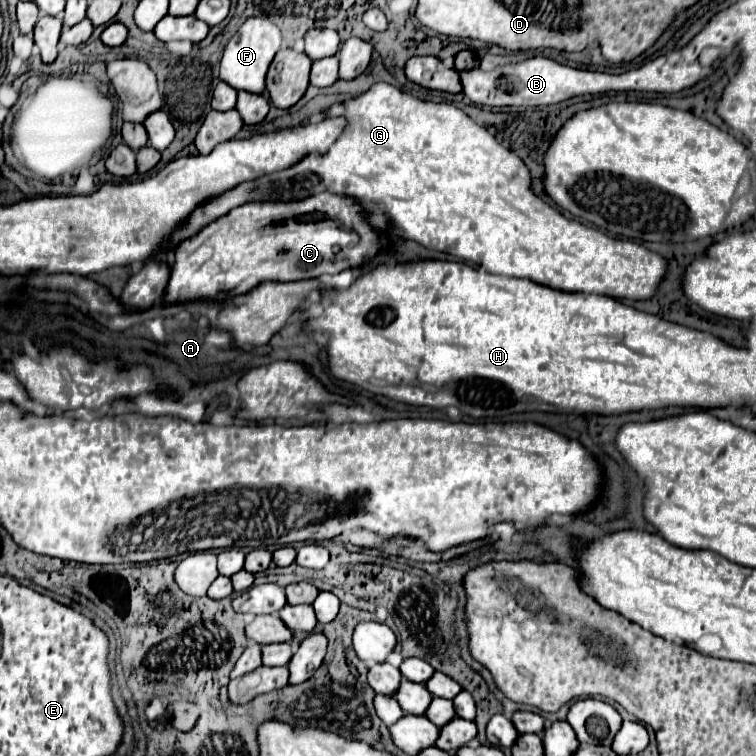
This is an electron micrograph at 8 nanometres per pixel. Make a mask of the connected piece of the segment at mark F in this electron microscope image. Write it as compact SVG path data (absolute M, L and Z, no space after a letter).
M251 17L239 27L239 31L225 45L219 63L219 77L233 89L261 93L265 89L265 71L279 49L281 49L281 33L277 25L273 25L267 17Z

